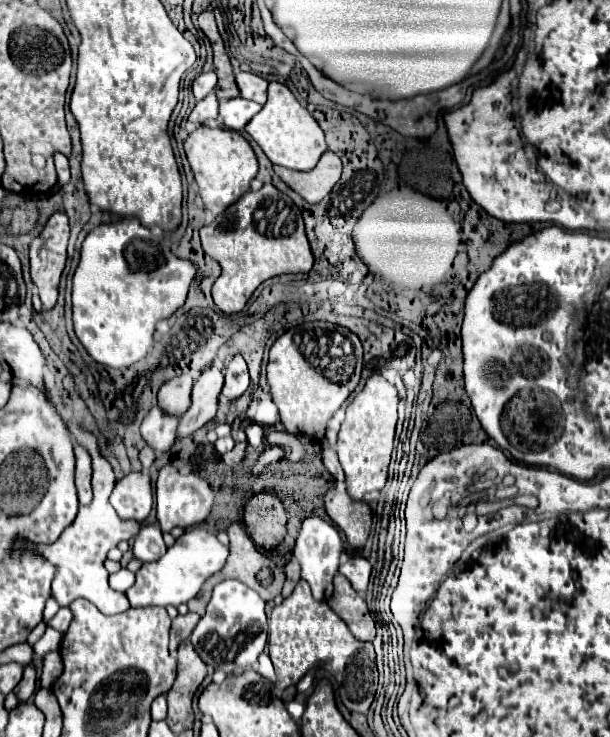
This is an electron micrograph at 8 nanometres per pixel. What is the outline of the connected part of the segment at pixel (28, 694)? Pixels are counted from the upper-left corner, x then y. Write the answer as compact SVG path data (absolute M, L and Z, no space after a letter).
M28 663L28 665L24 667L24 677L22 677L22 681L20 681L20 683L16 685L16 689L14 689L14 693L18 695L20 701L32 699L32 695L34 695L34 691L36 691L36 681L38 681L38 677L36 677L36 667L34 667L34 663Z

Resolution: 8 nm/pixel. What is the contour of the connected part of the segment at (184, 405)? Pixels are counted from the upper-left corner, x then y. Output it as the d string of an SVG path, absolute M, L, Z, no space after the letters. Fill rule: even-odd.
M188 375L166 381L158 391L160 409L164 409L164 413L180 419L188 411L190 391L192 391L192 379Z

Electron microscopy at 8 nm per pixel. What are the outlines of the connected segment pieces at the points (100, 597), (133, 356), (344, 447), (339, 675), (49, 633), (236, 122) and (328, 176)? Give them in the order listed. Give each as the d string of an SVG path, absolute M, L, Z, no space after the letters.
M68 423L70 431L74 433L74 437L90 451L92 455L92 489L94 489L94 499L88 507L80 507L74 523L60 535L60 539L52 545L32 545L32 551L40 553L42 557L54 557L60 563L56 565L56 577L52 581L52 597L56 599L56 603L60 607L68 607L74 599L84 597L88 601L92 601L104 615L116 615L116 613L124 613L130 603L126 599L124 593L116 593L110 589L108 585L108 571L104 569L104 561L106 561L106 553L116 547L120 541L130 541L132 537L136 537L136 533L140 531L140 523L136 521L122 521L114 507L110 505L110 493L114 489L114 471L110 467L110 463L98 453L98 445L96 445L96 437L88 431L82 431L78 425Z
M120 219L110 225L98 225L84 239L80 263L72 277L72 321L76 337L88 355L100 365L124 369L138 363L154 345L156 323L168 319L186 301L194 275L196 267L190 261L172 255L168 241L142 227L138 219Z
M374 373L366 379L364 389L346 407L346 417L338 433L338 459L346 473L346 489L352 499L364 499L370 491L380 491L386 485L388 463L396 429L398 393L382 375Z
M300 579L290 597L276 605L268 619L268 653L276 671L276 687L284 691L296 685L310 669L326 663L326 671L338 681L342 703L358 713L366 713L374 701L380 673L376 669L376 653L372 643L358 641L348 625L330 609L330 605L316 601L310 585Z
M48 627L46 633L34 643L34 653L40 655L40 657L44 657L48 651L58 649L60 647L60 641L62 641L62 633L58 633L56 629Z
M236 97L236 99L226 99L220 101L220 117L222 123L232 129L232 131L242 131L246 127L246 123L260 111L262 107L258 103L252 103L244 97Z
M326 151L312 171L302 173L302 171L290 171L286 167L278 167L274 169L274 173L298 195L302 195L308 203L320 203L338 183L342 173L342 161L336 153Z

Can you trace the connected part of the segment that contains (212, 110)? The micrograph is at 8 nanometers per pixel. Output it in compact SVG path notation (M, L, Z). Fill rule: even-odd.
M210 93L205 99L197 103L194 110L190 113L189 120L204 120L199 127L210 127L210 129L227 129L224 125L214 125L221 124L219 114L219 102L215 93ZM211 118L215 118L217 122L211 121Z

